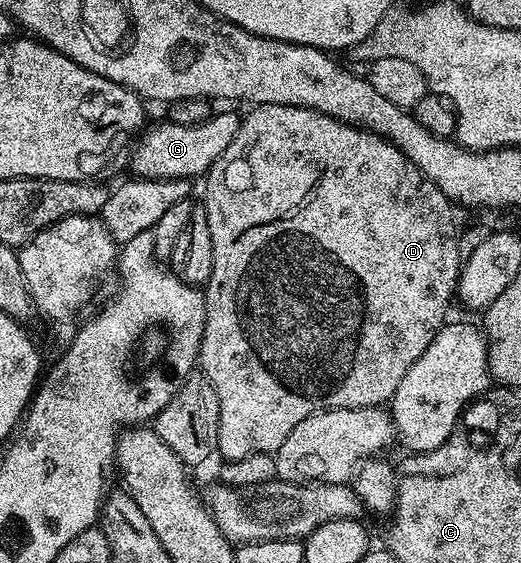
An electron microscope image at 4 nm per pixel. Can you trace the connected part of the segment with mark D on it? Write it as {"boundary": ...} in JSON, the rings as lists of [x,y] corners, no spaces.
{"boundary":[[[257,105],[250,112],[248,117],[244,116],[240,120],[237,135],[233,135],[233,143],[229,143],[229,147],[225,147],[225,151],[221,151],[221,155],[211,164],[205,174],[205,182],[207,181],[205,208],[209,235],[213,239],[213,271],[205,286],[207,318],[199,348],[198,364],[201,366],[202,376],[206,377],[211,384],[219,400],[219,448],[217,453],[218,456],[223,456],[227,463],[245,461],[247,457],[259,454],[273,455],[279,450],[281,443],[285,443],[289,431],[293,431],[293,427],[297,427],[297,423],[301,423],[301,419],[309,419],[309,415],[320,413],[323,409],[350,409],[352,405],[357,409],[370,405],[386,406],[397,391],[401,379],[405,379],[405,371],[409,371],[409,367],[413,367],[413,363],[417,363],[417,359],[421,359],[421,355],[425,353],[425,347],[429,347],[429,343],[433,343],[433,339],[448,320],[447,308],[451,305],[451,297],[453,301],[456,296],[461,268],[461,258],[458,253],[459,238],[457,228],[455,229],[455,217],[451,214],[453,203],[392,141],[387,141],[384,137],[378,137],[377,134],[369,133],[365,129],[356,129],[354,125],[346,125],[343,121],[335,121],[332,117],[326,117],[324,113],[318,113],[315,109],[302,109],[296,105]]]}

